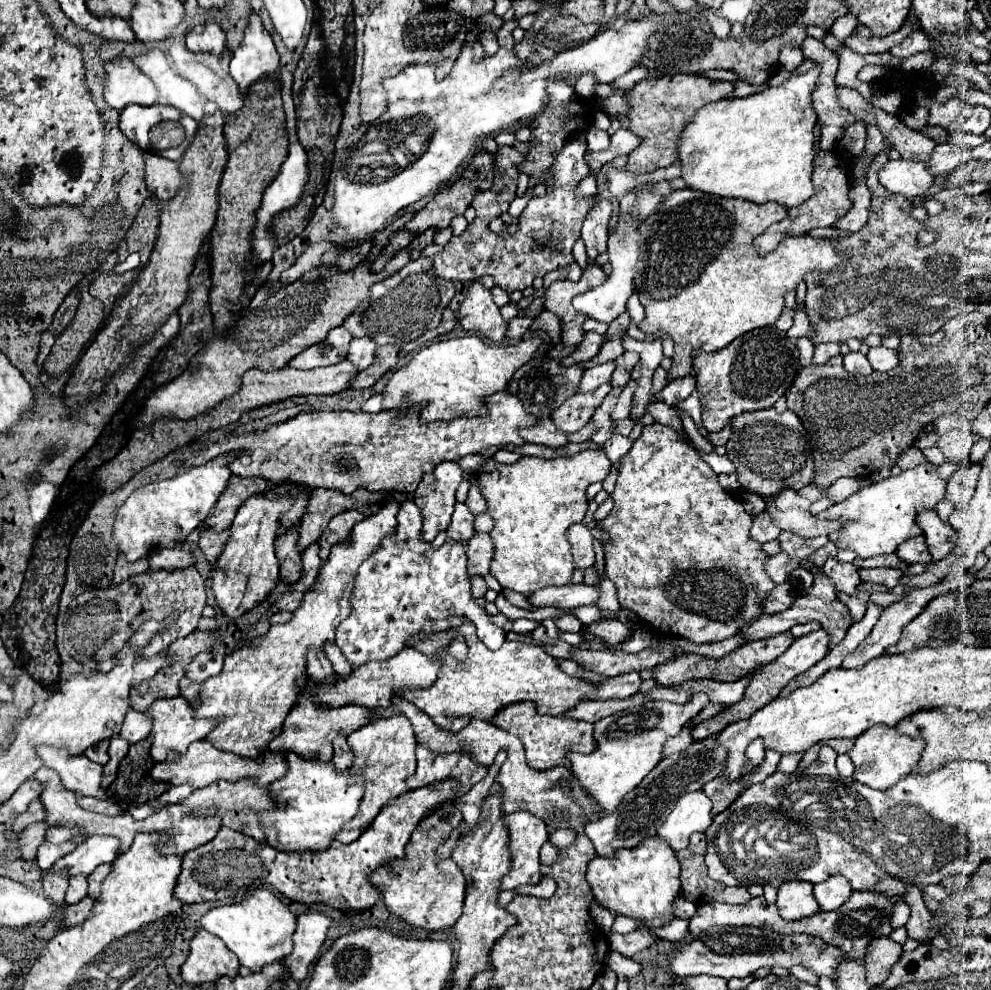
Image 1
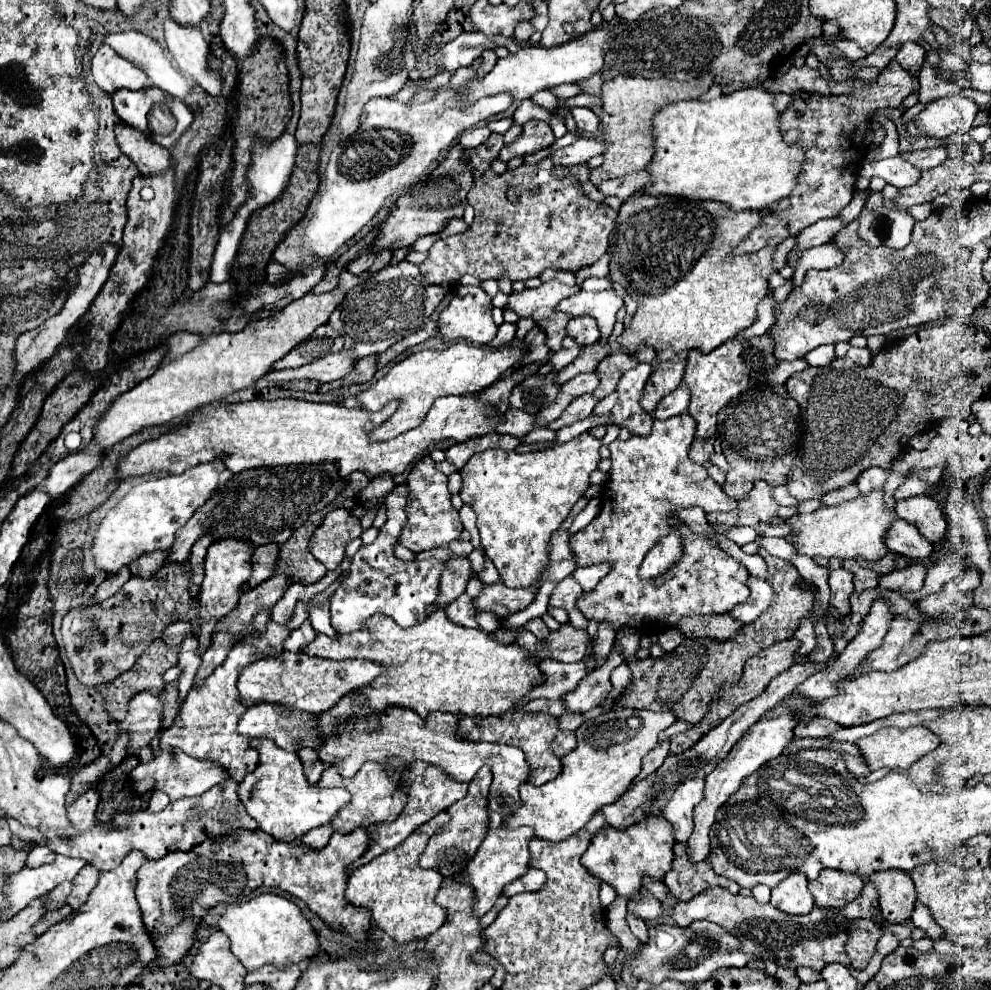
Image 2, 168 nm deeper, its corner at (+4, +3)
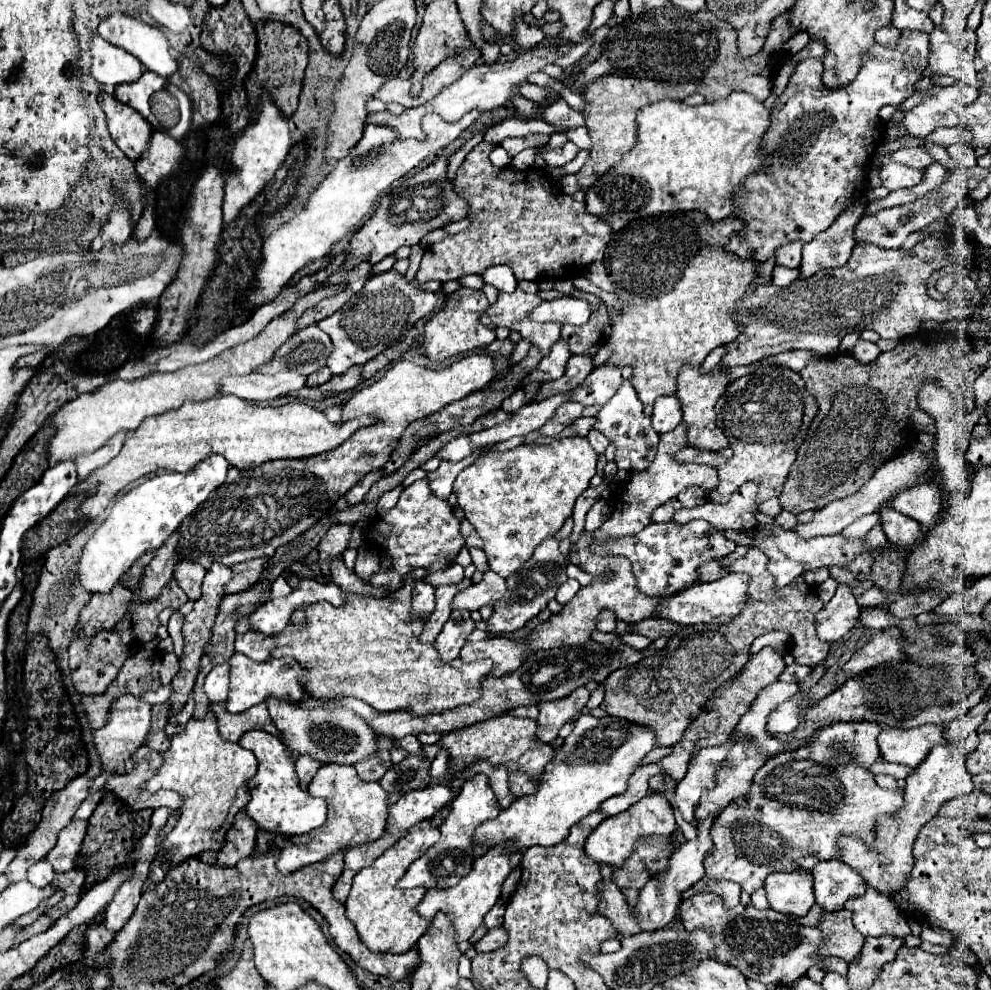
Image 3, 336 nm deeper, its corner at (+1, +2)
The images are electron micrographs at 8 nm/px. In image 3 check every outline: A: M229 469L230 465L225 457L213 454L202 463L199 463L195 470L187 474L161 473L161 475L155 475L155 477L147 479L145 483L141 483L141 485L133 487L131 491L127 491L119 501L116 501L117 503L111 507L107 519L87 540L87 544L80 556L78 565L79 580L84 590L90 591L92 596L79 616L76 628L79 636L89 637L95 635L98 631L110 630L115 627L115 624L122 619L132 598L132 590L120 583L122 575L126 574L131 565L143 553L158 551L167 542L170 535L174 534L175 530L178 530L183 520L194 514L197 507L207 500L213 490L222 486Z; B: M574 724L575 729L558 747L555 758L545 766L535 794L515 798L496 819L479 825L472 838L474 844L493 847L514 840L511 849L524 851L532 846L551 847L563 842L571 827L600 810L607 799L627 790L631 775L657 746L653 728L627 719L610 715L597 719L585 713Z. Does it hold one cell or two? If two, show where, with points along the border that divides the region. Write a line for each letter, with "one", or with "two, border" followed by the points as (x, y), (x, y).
A: two, border (119, 582), (104, 593), (95, 592), (92, 594)
B: one

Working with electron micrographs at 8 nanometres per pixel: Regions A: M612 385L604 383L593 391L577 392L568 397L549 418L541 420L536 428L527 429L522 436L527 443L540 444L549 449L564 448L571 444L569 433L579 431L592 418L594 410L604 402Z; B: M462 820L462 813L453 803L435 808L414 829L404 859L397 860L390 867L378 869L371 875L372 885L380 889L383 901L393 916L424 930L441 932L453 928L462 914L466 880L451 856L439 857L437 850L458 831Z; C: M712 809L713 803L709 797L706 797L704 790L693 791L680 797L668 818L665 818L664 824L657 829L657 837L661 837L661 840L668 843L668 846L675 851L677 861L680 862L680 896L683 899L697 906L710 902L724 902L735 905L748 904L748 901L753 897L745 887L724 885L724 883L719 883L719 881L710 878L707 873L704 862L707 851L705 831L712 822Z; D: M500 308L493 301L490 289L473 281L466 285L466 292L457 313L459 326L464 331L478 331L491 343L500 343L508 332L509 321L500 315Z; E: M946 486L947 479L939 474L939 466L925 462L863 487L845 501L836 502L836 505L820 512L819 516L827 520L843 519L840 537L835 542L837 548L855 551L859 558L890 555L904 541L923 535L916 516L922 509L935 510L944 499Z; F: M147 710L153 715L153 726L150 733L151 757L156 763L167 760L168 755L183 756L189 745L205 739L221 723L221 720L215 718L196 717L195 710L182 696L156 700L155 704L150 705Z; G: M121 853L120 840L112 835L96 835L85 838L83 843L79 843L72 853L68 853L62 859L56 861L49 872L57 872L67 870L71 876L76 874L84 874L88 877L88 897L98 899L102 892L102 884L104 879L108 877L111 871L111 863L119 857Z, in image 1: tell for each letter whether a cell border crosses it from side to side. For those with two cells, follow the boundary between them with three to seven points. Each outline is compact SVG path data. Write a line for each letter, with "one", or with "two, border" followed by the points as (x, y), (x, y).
A: two, border (549, 418), (556, 426), (568, 433)
B: one
C: two, border (704, 832), (696, 831), (688, 839), (687, 846), (675, 852)
D: one
E: one
F: one
G: two, border (110, 864), (100, 864), (87, 876)

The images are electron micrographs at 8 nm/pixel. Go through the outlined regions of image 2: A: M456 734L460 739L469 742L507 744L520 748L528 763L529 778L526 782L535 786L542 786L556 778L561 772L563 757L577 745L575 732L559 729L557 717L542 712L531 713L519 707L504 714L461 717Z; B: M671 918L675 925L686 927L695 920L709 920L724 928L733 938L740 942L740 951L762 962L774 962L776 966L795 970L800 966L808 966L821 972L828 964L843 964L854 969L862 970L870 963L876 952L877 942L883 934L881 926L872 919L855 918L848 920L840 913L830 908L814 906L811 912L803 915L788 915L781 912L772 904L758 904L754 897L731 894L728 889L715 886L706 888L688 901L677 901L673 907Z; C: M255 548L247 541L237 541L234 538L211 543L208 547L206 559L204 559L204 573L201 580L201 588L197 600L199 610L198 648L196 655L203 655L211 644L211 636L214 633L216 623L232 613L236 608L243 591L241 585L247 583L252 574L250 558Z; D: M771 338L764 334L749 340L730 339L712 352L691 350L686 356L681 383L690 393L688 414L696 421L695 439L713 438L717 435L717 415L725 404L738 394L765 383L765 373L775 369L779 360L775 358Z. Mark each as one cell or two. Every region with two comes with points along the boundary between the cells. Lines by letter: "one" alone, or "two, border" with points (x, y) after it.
A: one
B: two, border (849, 920), (846, 923), (847, 938), (843, 946), (849, 965)
C: one
D: one

